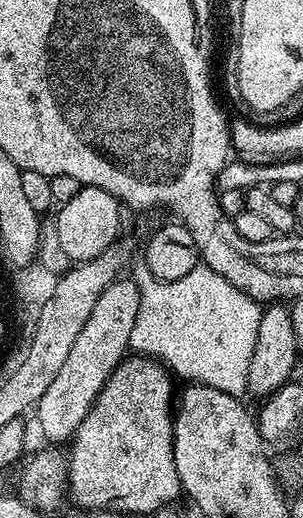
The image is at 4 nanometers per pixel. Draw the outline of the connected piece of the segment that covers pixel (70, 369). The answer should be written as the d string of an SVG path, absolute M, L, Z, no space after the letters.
M124 280L111 281L102 291L102 295L98 295L98 303L94 303L94 311L90 311L86 327L82 327L74 347L70 347L68 358L58 370L54 383L50 383L46 395L42 395L40 404L35 406L34 414L40 420L41 431L52 440L49 442L71 442L76 436L76 428L84 422L86 415L90 415L92 405L108 382L108 376L120 366L120 362L125 360L129 352L130 330L138 316L140 291L135 280Z

